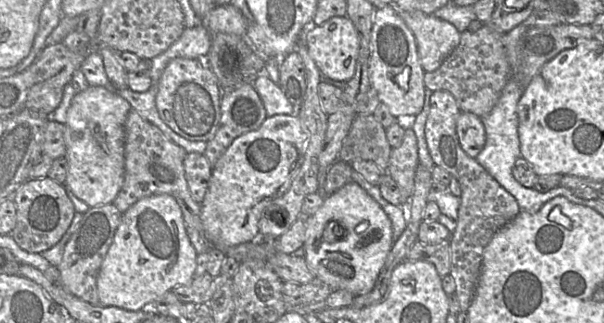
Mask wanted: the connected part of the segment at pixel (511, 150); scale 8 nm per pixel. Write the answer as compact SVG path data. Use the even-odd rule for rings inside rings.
M510 67L510 75L509 79L501 93L501 96L496 103L496 105L493 107L493 109L486 114L483 117L480 117L482 119L482 123L485 128L485 133L486 133L486 143L484 145L484 148L482 151L479 153L479 155L475 158L476 161L483 167L485 170L504 188L506 189L511 195L515 197L515 199L518 202L518 205L522 211L529 212L529 213L537 213L541 207L550 201L551 199L555 197L565 197L571 202L580 202L582 204L588 203L588 200L578 198L575 196L572 196L569 194L568 188L565 189L566 187L556 187L549 192L546 193L540 193L536 191L534 188L526 188L522 186L513 176L512 174L512 169L513 166L516 162L516 160L520 157L520 141L519 141L519 136L518 136L518 112L517 112L517 105L518 102L523 94L525 89L523 89L523 85L521 82L517 81L514 78L514 74L511 72L511 67Z

